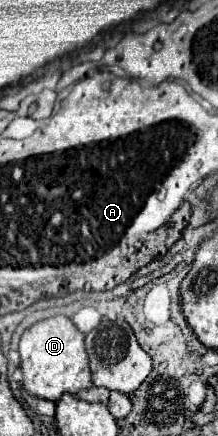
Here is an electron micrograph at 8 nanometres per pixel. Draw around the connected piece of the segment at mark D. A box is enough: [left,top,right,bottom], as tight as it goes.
[19,315,93,401]

